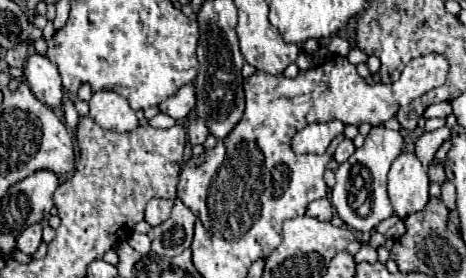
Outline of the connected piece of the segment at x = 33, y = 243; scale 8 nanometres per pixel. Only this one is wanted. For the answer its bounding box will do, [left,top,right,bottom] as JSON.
[18,223,42,255]

